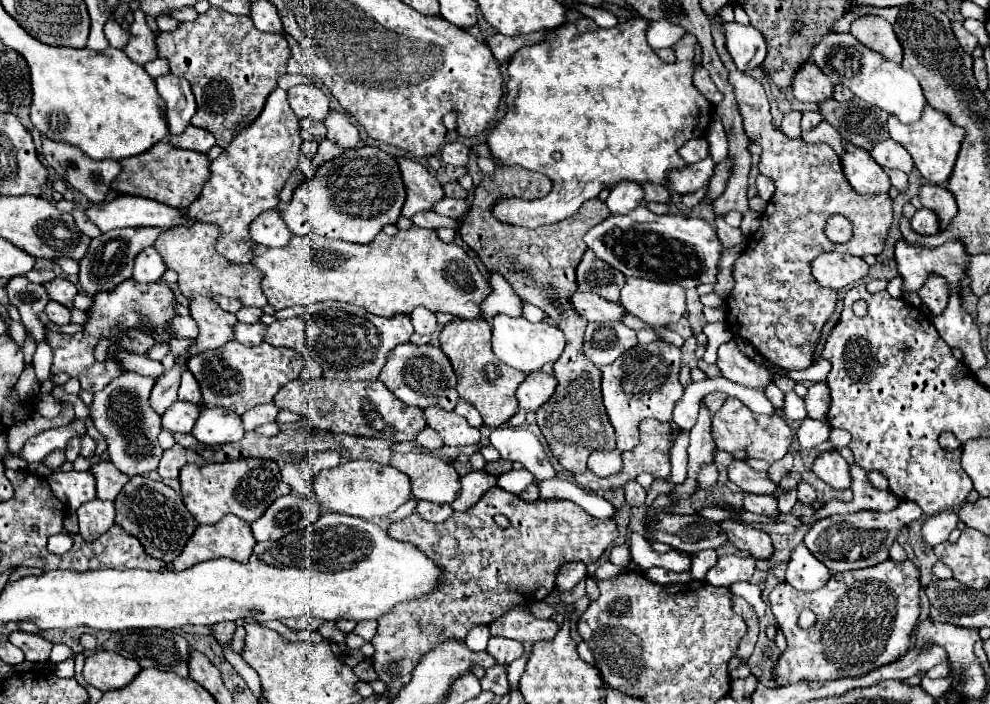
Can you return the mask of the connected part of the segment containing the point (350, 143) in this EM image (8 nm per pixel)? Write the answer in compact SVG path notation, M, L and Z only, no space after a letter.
M330 112L328 118L324 120L328 128L328 140L344 146L344 148L354 148L360 142L360 132L356 124L350 120L346 112Z

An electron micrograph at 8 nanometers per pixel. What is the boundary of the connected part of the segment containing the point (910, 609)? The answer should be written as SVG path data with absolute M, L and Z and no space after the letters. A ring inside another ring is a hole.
M888 558L886 562L880 562L880 566L870 566L864 570L850 570L844 574L832 574L830 582L816 592L794 590L788 582L778 584L768 596L776 622L788 642L786 650L782 652L776 664L778 684L790 684L798 680L824 682L824 680L844 678L844 676L860 676L904 656L906 650L910 648L910 636L920 614L920 606L918 606L920 580L918 578L920 578L920 572L914 562L910 560L894 562ZM804 608L810 608L818 616L816 624L810 630L802 630L796 624L796 618Z

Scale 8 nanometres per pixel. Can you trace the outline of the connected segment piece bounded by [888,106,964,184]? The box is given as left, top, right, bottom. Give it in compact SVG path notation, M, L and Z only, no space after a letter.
M924 106L924 114L912 126L904 126L898 118L890 116L888 130L890 130L890 138L902 144L910 152L916 168L928 182L944 184L950 178L952 166L956 162L956 154L960 150L960 142L964 140L964 128L954 126L946 114L940 114L940 110L932 110L930 106Z

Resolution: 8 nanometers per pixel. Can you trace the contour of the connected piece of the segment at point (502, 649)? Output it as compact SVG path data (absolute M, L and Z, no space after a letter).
M490 638L488 642L488 654L496 658L498 664L510 664L524 652L522 644L510 638Z

